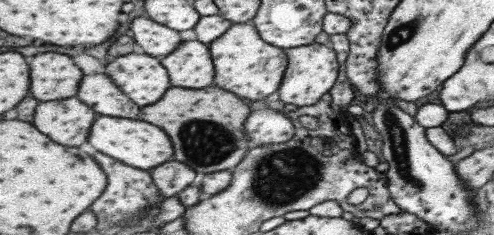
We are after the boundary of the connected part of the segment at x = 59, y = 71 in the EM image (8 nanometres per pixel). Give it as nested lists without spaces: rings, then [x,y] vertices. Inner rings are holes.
[[[41,53],[33,57],[33,95],[41,101],[57,101],[77,95],[83,71],[73,57],[63,53]]]

